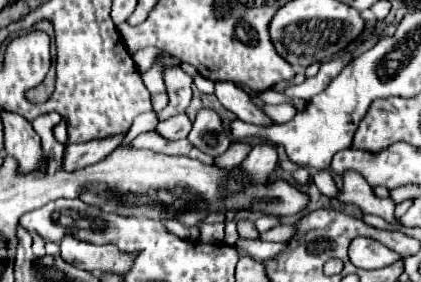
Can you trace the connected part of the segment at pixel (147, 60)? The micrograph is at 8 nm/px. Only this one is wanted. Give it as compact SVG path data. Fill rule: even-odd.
M146 47L146 49L136 51L132 57L134 57L134 61L136 61L138 69L148 69L156 55L158 55L158 49L156 49L156 47Z

